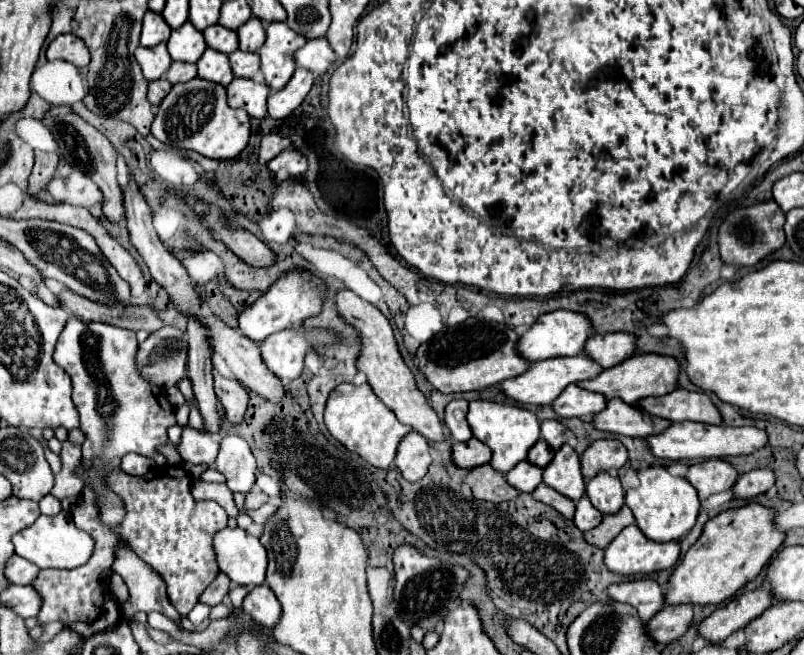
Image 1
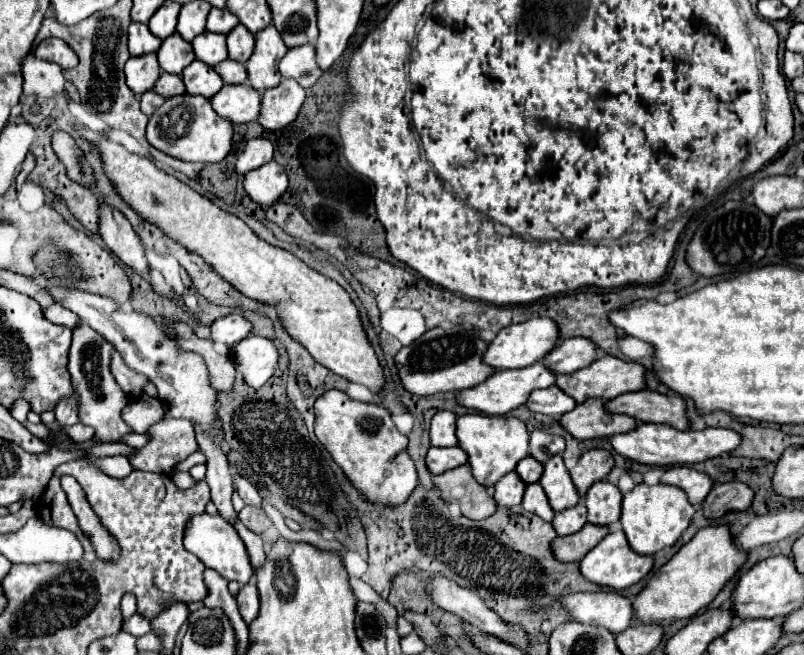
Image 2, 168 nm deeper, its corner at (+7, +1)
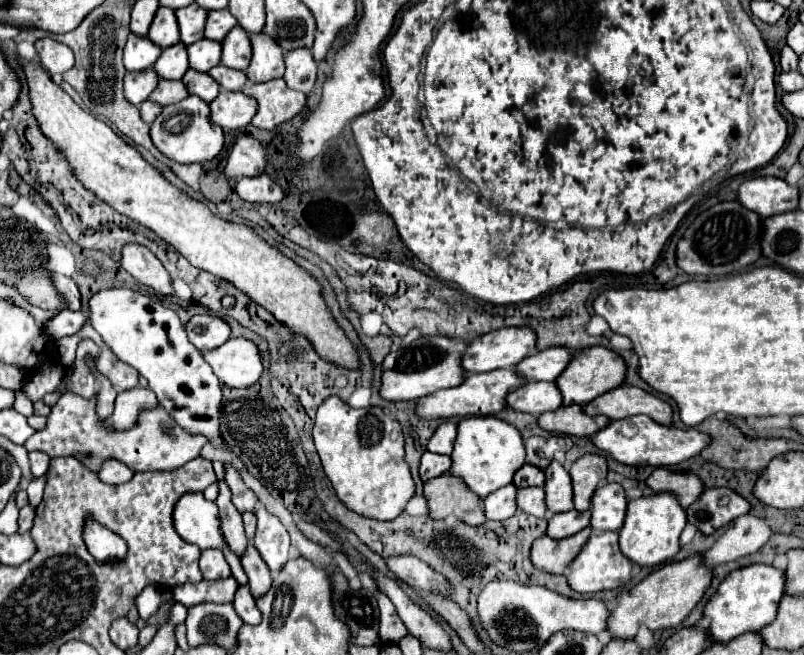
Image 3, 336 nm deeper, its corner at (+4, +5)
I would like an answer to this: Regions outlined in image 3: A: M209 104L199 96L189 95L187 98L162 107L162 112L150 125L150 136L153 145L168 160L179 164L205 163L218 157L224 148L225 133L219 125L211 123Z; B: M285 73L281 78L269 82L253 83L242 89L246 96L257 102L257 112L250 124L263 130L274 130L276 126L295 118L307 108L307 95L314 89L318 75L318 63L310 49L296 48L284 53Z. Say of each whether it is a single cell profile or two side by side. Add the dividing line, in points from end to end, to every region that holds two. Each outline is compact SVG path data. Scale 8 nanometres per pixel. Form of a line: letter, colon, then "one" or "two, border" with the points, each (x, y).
A: one
B: two, border (282, 77), (289, 87), (302, 91), (306, 95)

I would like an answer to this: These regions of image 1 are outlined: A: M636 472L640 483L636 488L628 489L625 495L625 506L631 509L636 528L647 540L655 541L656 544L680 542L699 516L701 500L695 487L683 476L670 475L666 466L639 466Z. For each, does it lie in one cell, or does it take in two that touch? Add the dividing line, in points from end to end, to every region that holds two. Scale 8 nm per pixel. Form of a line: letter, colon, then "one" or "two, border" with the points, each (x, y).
A: one

